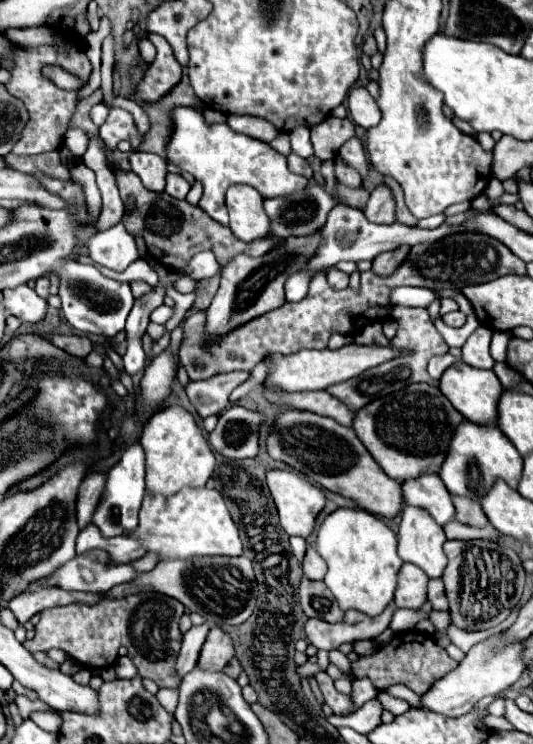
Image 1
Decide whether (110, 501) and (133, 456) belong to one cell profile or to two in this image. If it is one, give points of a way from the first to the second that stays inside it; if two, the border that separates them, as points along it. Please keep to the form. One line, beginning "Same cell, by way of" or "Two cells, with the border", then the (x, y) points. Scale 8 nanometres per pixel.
Same cell, by way of (120, 492)

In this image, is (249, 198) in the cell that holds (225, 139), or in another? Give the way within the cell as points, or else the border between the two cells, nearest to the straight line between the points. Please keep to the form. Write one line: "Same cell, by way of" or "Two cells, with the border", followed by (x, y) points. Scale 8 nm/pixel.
Two cells, with the border (228, 226), (229, 215), (226, 205), (226, 193), (231, 186), (237, 184), (252, 186), (259, 191), (259, 194), (264, 199)

